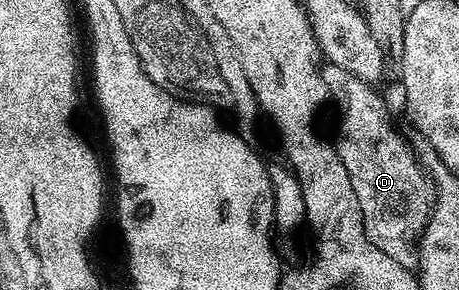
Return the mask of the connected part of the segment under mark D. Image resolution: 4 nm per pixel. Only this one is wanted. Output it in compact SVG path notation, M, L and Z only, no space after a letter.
M327 64L322 67L322 71L330 101L333 106L335 102L335 110L339 113L339 135L333 138L335 153L339 155L341 164L345 164L349 180L353 180L353 192L357 192L357 204L361 204L365 236L369 244L381 248L385 256L393 256L397 264L414 271L419 264L417 243L435 206L435 189L431 180L414 158L410 144L400 134L398 125L391 123L391 114L387 111L382 96L375 91L376 87L370 82L363 82L355 74L345 72L339 66Z

